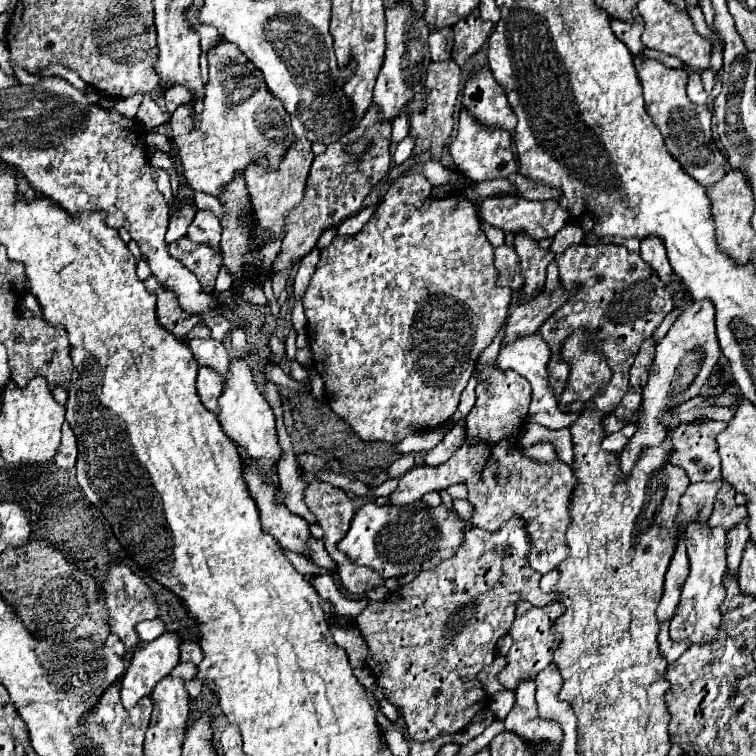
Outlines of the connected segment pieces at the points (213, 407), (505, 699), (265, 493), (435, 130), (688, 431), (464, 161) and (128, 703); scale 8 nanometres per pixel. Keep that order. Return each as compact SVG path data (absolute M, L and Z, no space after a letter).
M200 368L196 386L198 386L198 396L200 396L202 404L210 412L220 412L218 396L224 390L224 378L218 372L214 372L212 368Z
M502 690L498 694L492 696L490 700L490 710L496 716L496 720L504 720L508 716L508 712L514 706L514 692L512 690Z
M244 460L244 480L248 484L248 492L252 494L256 506L258 506L258 512L260 512L260 518L262 518L262 530L272 534L278 544L286 550L292 550L304 558L310 560L310 554L308 554L308 540L310 540L310 530L308 530L308 522L296 514L292 514L284 504L276 504L276 486L274 482L266 482L264 484L264 478L262 478L262 472L258 472L254 460Z
M454 60L432 62L428 66L426 88L410 100L410 120L412 120L410 136L418 138L414 154L420 154L424 150L432 150L432 158L440 158L442 148L444 148L446 140L450 138L452 126L454 126L452 112L454 112L454 104L458 98L458 82L460 82L460 68L456 66Z
M694 422L672 428L672 444L676 454L672 464L688 472L690 482L720 480L720 456L716 436L726 428L726 422Z
M464 108L460 110L458 132L456 132L454 142L450 142L450 146L448 146L448 152L450 152L456 168L472 182L508 178L518 168L514 152L512 152L512 134L504 132L500 128L480 128L480 124L476 124L476 120L472 120L472 114L464 112Z
M166 632L152 642L138 642L120 686L124 708L134 708L138 700L150 696L156 682L172 672L172 668L178 664L180 640L180 634Z

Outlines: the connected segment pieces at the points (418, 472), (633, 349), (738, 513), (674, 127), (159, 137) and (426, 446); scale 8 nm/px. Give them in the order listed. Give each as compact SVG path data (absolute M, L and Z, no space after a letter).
M496 362L482 366L480 374L476 376L476 406L472 408L472 412L466 418L464 444L454 452L454 456L448 462L444 462L438 468L430 468L424 464L424 466L416 466L410 472L406 472L398 480L398 488L390 496L390 502L396 506L402 506L402 504L420 500L426 492L444 490L450 484L464 484L468 488L468 502L474 506L474 514L470 520L472 526L494 532L502 526L502 522L510 520L512 516L520 516L524 520L528 536L530 536L528 562L536 572L546 574L546 572L554 570L568 554L568 546L564 542L564 532L570 524L568 500L576 486L576 476L570 470L570 466L560 460L550 462L550 464L540 464L540 462L528 458L524 454L524 448L518 444L518 436L522 434L522 428L526 424L530 394L532 394L532 390L530 390L528 380L524 380L524 376L520 376L518 372L512 372L512 370L500 372L500 368L496 368Z
M576 244L570 246L564 254L556 256L556 262L560 270L560 282L566 288L572 288L572 284L584 286L572 300L582 300L586 306L582 312L574 312L572 304L566 302L566 306L552 314L552 318L548 318L540 328L540 334L552 348L552 362L548 366L550 386L554 388L554 394L560 396L564 390L564 380L568 380L568 364L560 360L560 348L570 332L576 328L586 328L588 332L594 332L594 346L604 352L614 372L610 384L600 394L596 394L590 404L598 410L612 412L628 390L628 372L642 342L652 336L664 316L674 308L674 288L660 284L660 276L656 276L652 266L648 266L638 252L630 252L626 246Z
M722 484L720 486L720 492L718 492L718 500L714 502L714 512L708 520L708 524L714 528L714 526L724 526L726 530L730 530L734 524L738 524L740 520L744 520L748 514L742 512L742 506L736 506L734 502L734 488L728 486L728 484Z
M634 56L634 66L636 66L638 78L644 88L646 110L648 110L654 126L662 132L666 150L702 186L710 186L710 184L718 182L726 174L726 156L724 156L724 152L718 150L718 146L712 140L712 130L710 130L712 112L708 110L708 106L696 106L686 96L688 74L684 70L670 68L656 58L642 60L642 58Z
M151 131L146 132L146 143L148 146L155 146L158 149L164 150L164 152L172 152L174 148L172 148L172 142L168 140L164 135L162 134L153 134Z
M430 430L430 432L424 432L420 436L408 436L404 438L398 446L396 446L396 452L402 452L402 454L412 454L412 452L428 452L430 448L434 448L442 438L444 438L446 430Z

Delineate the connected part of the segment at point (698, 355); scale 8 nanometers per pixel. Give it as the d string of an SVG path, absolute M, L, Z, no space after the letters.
M694 300L672 324L668 334L662 338L662 342L656 346L656 358L650 366L650 378L644 388L644 400L642 400L642 416L638 418L640 430L632 436L628 446L620 452L620 464L622 472L630 472L634 464L638 462L638 456L644 448L660 446L666 440L666 428L658 422L666 412L662 408L678 408L680 404L696 398L702 388L708 382L708 376L712 374L712 368L716 368L722 352L716 338L716 326L714 326L714 308L710 300Z

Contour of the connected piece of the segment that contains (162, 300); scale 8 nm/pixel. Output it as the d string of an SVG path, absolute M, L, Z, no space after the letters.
M150 274L150 278L144 284L148 292L154 292L158 296L158 308L156 308L158 322L176 338L184 338L184 334L188 334L200 322L198 317L186 314L180 308L180 304L176 304L176 296L172 296L172 292L160 288L156 276Z

